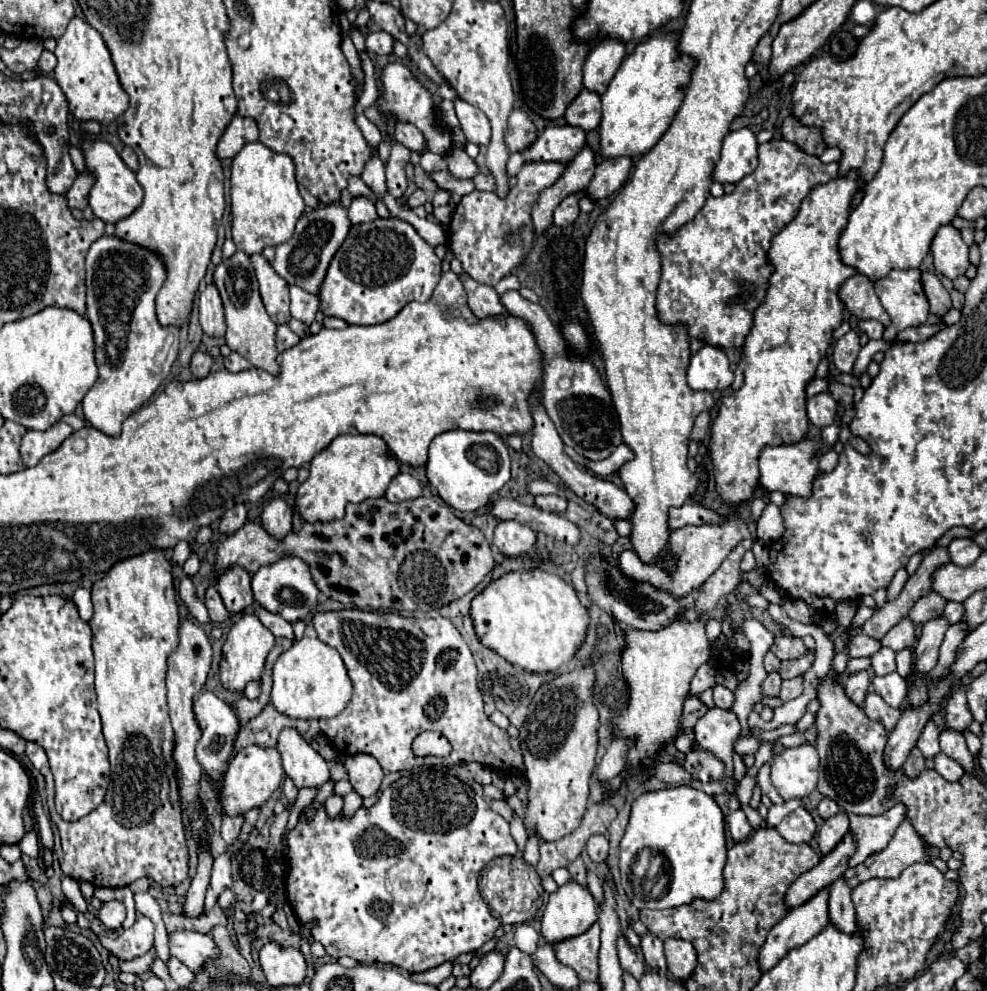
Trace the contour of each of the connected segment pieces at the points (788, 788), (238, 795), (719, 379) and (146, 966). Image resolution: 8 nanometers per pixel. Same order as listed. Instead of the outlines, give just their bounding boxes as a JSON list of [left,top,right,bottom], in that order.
[[771,745,817,799],[219,745,285,817],[687,345,733,391],[119,949,155,975]]

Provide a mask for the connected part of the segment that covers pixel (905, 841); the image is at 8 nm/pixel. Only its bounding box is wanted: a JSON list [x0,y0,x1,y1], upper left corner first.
[843,819,947,887]

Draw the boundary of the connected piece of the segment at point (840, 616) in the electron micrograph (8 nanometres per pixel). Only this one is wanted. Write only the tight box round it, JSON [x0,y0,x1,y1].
[835,601,857,627]

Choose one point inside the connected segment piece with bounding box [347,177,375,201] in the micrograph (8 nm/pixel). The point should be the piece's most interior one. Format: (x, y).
(356, 186)

